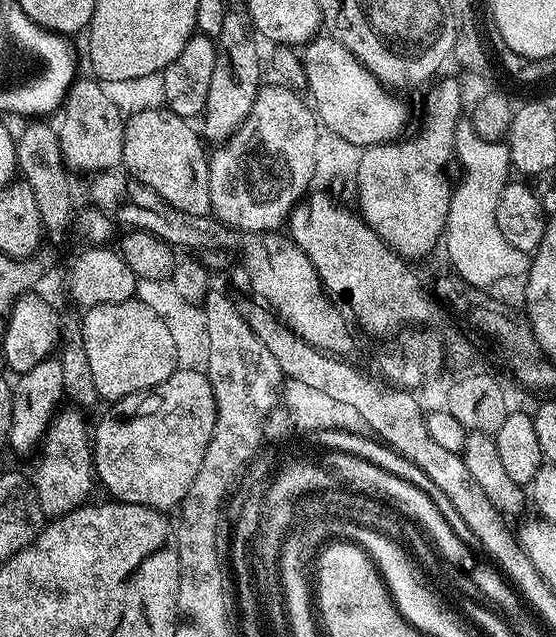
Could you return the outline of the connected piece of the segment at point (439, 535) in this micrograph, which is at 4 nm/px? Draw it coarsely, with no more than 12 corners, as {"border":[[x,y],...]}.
{"border":[[346,452],[319,456],[355,489],[396,501],[447,564],[473,565],[469,547],[419,487]]}

